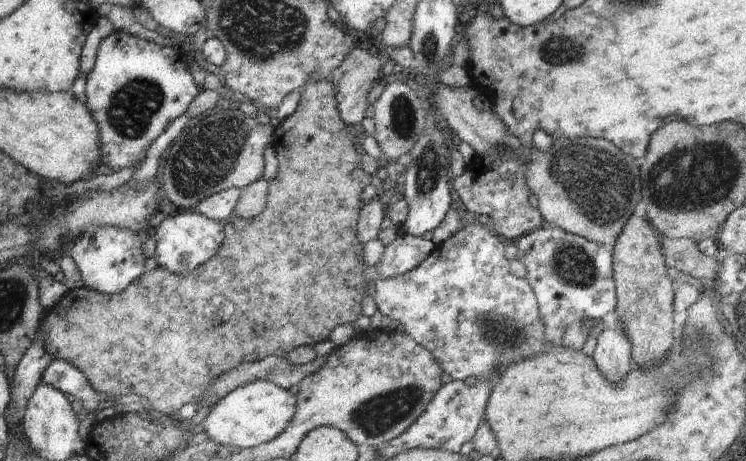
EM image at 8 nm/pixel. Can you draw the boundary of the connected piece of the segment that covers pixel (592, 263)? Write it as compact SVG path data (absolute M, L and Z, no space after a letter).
M543 225L540 226L538 229L534 229L529 233L526 233L523 237L518 239L518 244L516 244L517 249L517 259L524 264L527 268L527 275L525 279L527 283L532 287L534 294L536 295L538 304L539 304L539 313L543 318L543 323L545 326L545 337L554 345L561 344L561 338L564 334L565 330L568 327L576 328L582 326L583 322L590 318L590 320L602 320L606 314L610 314L613 310L615 310L617 305L617 298L616 298L616 289L615 289L615 280L613 279L613 256L611 252L608 252L604 245L586 240L584 237L580 235L575 235L561 228L551 225Z

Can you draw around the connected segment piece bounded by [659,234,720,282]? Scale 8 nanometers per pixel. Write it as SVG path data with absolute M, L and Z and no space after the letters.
M660 234L659 241L667 268L676 268L682 278L691 276L703 282L715 279L720 262L704 255L692 239L671 239Z

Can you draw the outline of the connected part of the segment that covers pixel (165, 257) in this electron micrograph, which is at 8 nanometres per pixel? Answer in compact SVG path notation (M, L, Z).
M192 209L164 219L152 231L152 234L156 241L155 258L158 262L157 266L165 268L172 274L184 275L216 256L220 245L223 243L226 227L223 222L209 219Z

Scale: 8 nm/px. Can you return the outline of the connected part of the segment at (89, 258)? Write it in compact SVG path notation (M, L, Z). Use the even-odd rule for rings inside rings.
M98 227L92 235L80 237L68 248L84 284L89 289L113 295L122 292L133 280L145 272L144 252L138 234L128 229Z

